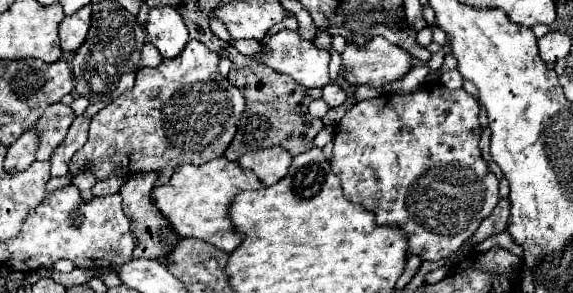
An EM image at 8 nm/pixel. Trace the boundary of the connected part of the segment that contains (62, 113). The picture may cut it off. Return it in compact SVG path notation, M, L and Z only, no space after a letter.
M53 103L43 113L43 117L35 123L35 127L41 135L41 143L37 149L39 161L51 159L53 151L65 141L65 135L69 131L71 121L73 121L73 109L69 105L63 105L63 103Z

